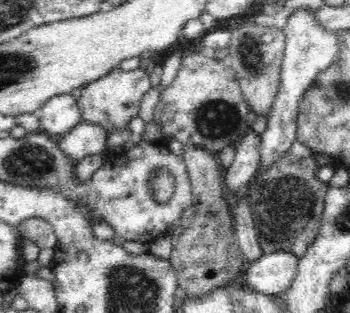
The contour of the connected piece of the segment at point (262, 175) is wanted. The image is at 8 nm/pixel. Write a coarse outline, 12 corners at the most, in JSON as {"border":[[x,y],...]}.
{"border":[[288,149],[239,195],[262,252],[300,258],[329,181]]}

